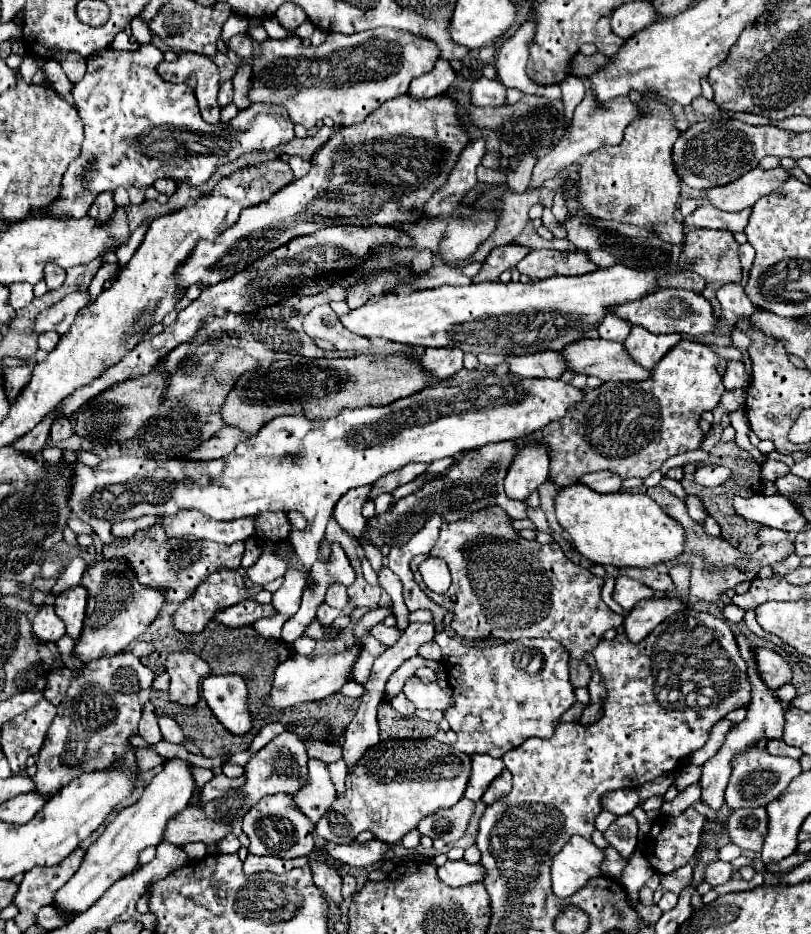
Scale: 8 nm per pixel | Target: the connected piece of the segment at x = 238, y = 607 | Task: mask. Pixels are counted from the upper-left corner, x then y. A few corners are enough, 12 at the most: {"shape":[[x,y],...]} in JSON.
{"shape":[[254,599],[220,611],[214,619],[228,627],[252,625],[256,619],[276,615],[270,603]]}

